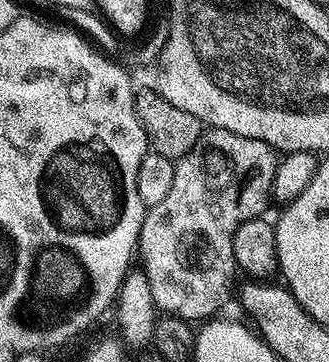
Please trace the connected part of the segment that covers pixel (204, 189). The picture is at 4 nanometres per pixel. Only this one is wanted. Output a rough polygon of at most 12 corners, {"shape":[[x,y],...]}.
{"shape":[[207,128],[146,209],[137,256],[160,313],[206,321],[233,234],[272,203],[277,153]]}

